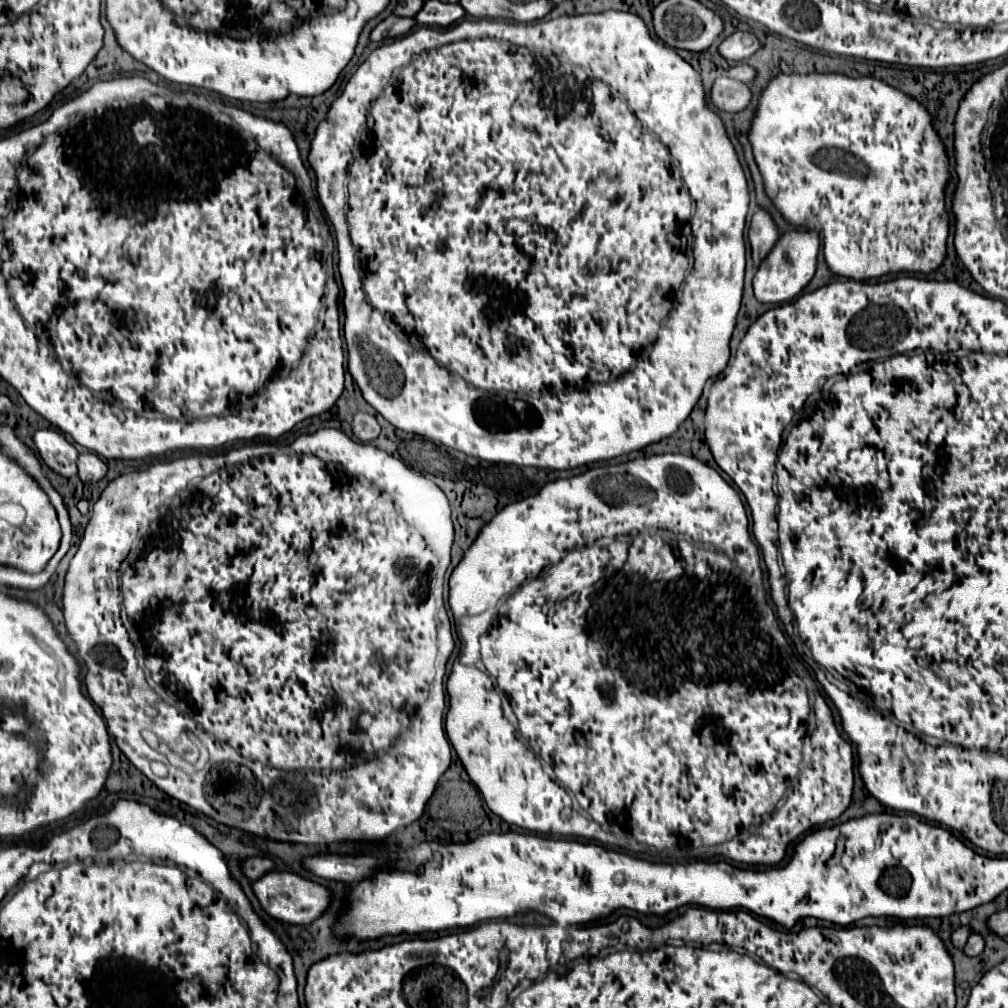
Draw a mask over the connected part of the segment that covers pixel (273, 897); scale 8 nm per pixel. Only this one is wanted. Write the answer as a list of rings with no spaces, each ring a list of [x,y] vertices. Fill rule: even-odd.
[[[269,871],[261,879],[253,881],[251,889],[261,903],[261,909],[267,915],[271,915],[273,919],[285,921],[285,923],[299,923],[299,925],[311,923],[317,917],[321,917],[329,905],[329,897],[331,897],[323,885],[303,879],[291,871]]]

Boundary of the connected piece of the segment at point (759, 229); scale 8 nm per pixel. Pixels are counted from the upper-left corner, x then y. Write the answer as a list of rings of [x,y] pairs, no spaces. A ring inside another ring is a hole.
[[[763,209],[759,213],[755,213],[751,219],[751,227],[749,227],[749,243],[751,243],[751,257],[755,263],[755,269],[761,265],[765,255],[769,255],[769,251],[773,249],[777,239],[779,239],[779,235],[777,235],[777,227],[775,227],[771,215]]]

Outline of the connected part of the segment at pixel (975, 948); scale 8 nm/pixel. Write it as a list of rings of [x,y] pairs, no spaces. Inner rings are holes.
[[[973,933],[973,935],[969,935],[969,939],[967,939],[965,947],[963,947],[963,953],[965,953],[965,955],[969,955],[969,957],[975,957],[975,955],[979,955],[979,953],[983,951],[983,947],[985,947],[983,937]]]

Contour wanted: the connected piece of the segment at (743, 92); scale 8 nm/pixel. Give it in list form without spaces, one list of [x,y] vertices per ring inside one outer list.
[[[717,77],[713,87],[711,87],[709,101],[717,109],[723,109],[723,111],[729,111],[729,113],[741,111],[751,101],[749,83],[739,83],[739,81],[729,79],[729,77]]]

